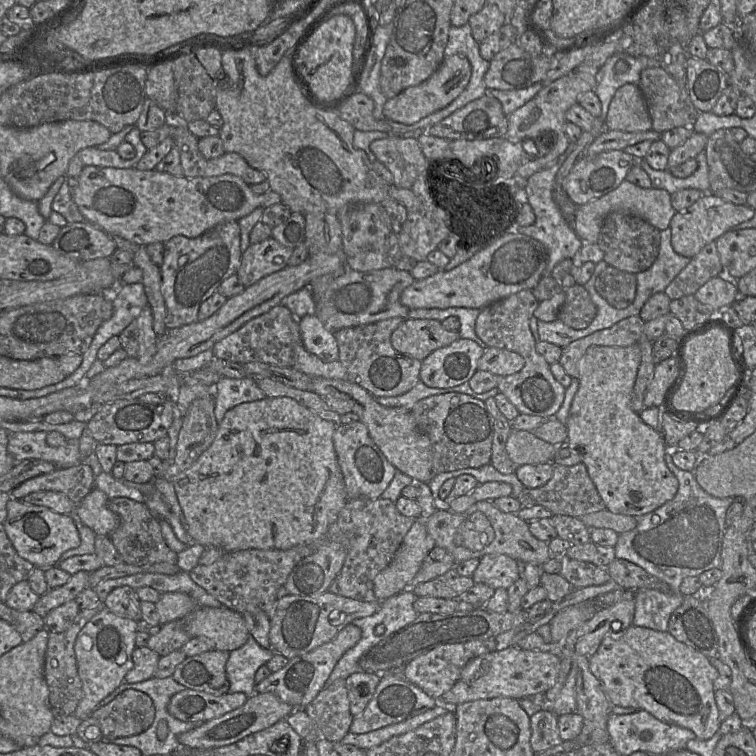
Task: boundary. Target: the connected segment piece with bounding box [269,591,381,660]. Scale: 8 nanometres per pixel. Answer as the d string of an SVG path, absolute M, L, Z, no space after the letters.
M324 592L318 596L287 595L277 600L270 618L271 649L287 659L301 656L331 641L355 619L372 616L381 608L381 602L363 602Z

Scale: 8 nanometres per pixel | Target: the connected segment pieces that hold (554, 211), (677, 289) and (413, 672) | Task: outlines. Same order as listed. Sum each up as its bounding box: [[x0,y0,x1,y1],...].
[[515,163,584,276],[664,242,723,299],[403,640,490,700]]

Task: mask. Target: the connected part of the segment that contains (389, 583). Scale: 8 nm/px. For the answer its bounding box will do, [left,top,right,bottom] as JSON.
[373,519,435,601]

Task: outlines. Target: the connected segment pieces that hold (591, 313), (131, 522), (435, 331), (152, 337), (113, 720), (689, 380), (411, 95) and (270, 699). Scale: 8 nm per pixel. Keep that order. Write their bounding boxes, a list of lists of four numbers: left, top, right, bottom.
[[558,284,597,330],[107,497,178,564],[391,318,460,361],[119,304,157,364],[92,689,155,740],[672,328,738,412],[383,54,472,124],[178,692,295,749]]

